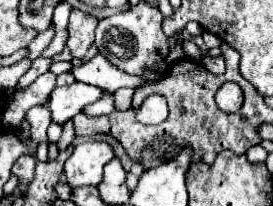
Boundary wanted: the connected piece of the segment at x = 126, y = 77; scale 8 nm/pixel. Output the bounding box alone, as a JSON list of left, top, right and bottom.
[71,54,157,92]

